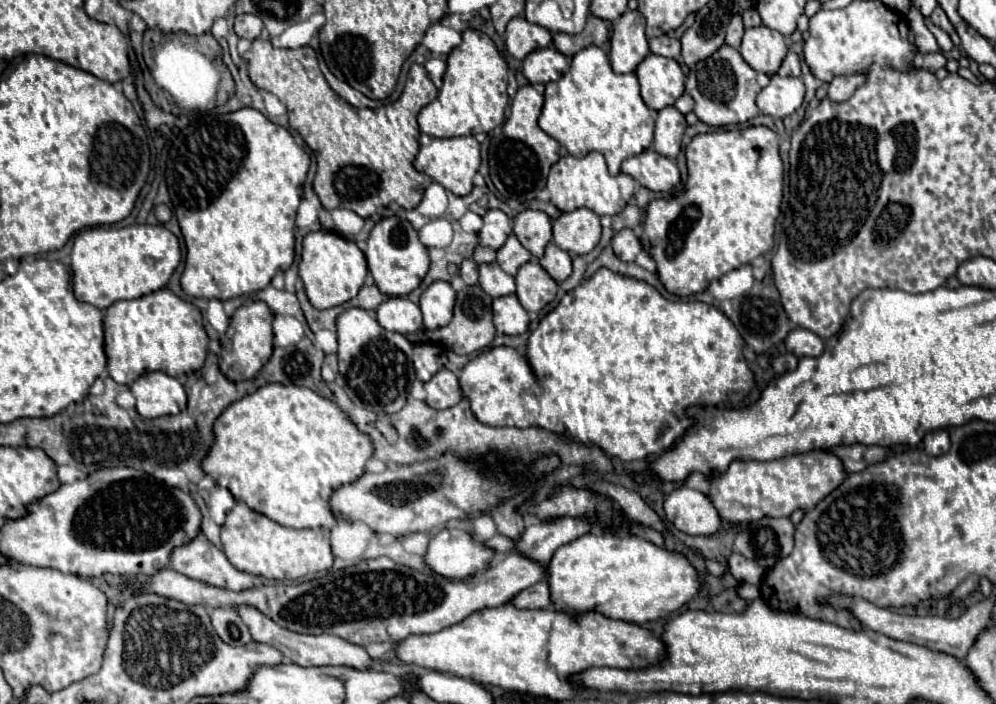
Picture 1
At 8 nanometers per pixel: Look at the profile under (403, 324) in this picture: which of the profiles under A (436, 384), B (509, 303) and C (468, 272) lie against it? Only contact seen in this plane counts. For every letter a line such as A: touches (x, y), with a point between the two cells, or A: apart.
A: apart
B: apart
C: apart

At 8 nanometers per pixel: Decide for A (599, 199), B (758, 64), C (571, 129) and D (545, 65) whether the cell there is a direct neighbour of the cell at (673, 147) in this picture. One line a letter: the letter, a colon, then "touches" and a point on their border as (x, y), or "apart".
A: apart
B: apart
C: touches (654, 129)
D: apart

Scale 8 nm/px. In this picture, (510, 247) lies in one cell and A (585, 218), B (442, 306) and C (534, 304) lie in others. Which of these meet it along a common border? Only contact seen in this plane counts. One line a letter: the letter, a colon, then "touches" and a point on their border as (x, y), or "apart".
A: apart
B: apart
C: touches (522, 265)

